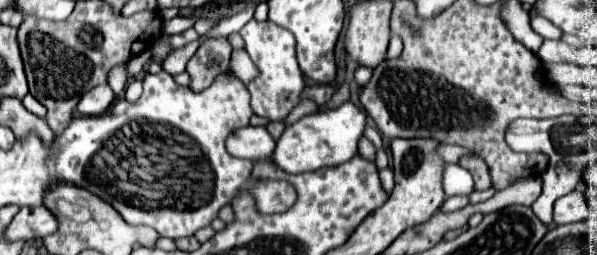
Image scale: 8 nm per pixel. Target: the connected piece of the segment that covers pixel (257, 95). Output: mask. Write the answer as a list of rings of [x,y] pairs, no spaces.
[[[248,21],[242,29],[240,35],[244,39],[244,47],[258,67],[260,75],[246,85],[250,91],[250,107],[256,115],[266,117],[270,121],[280,121],[284,123],[290,111],[302,101],[302,91],[304,91],[304,77],[302,71],[296,63],[296,39],[290,31],[270,23],[270,21]]]

